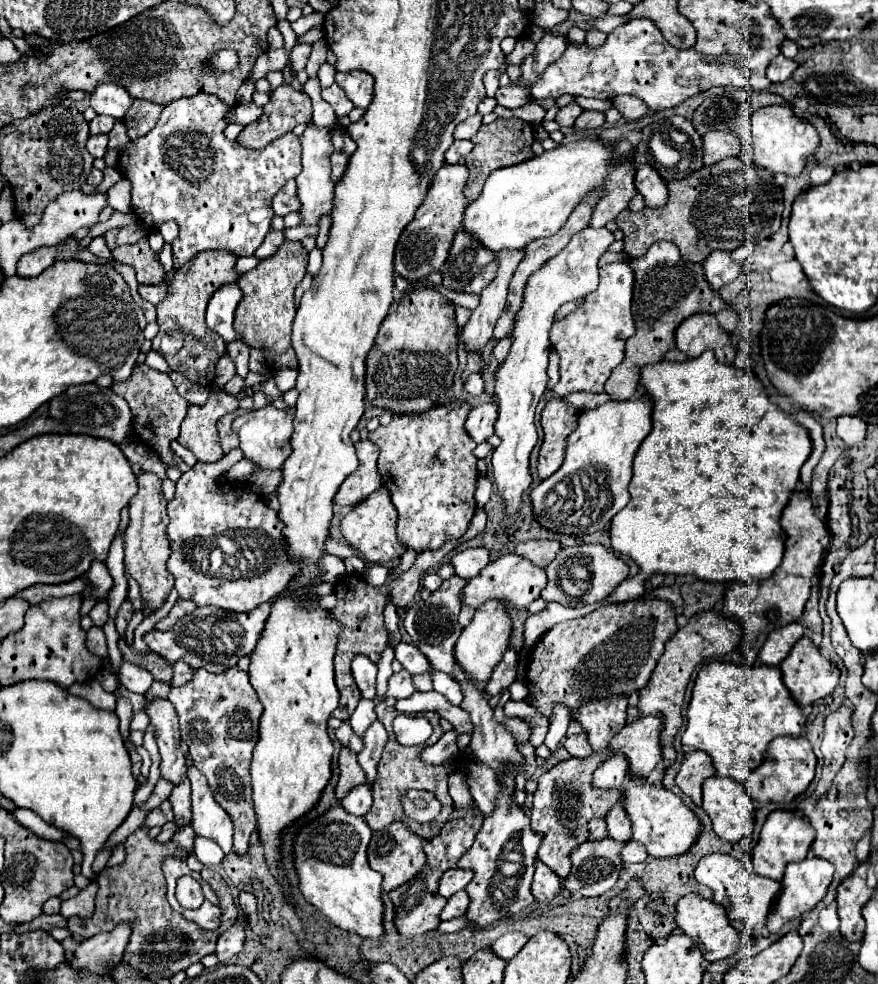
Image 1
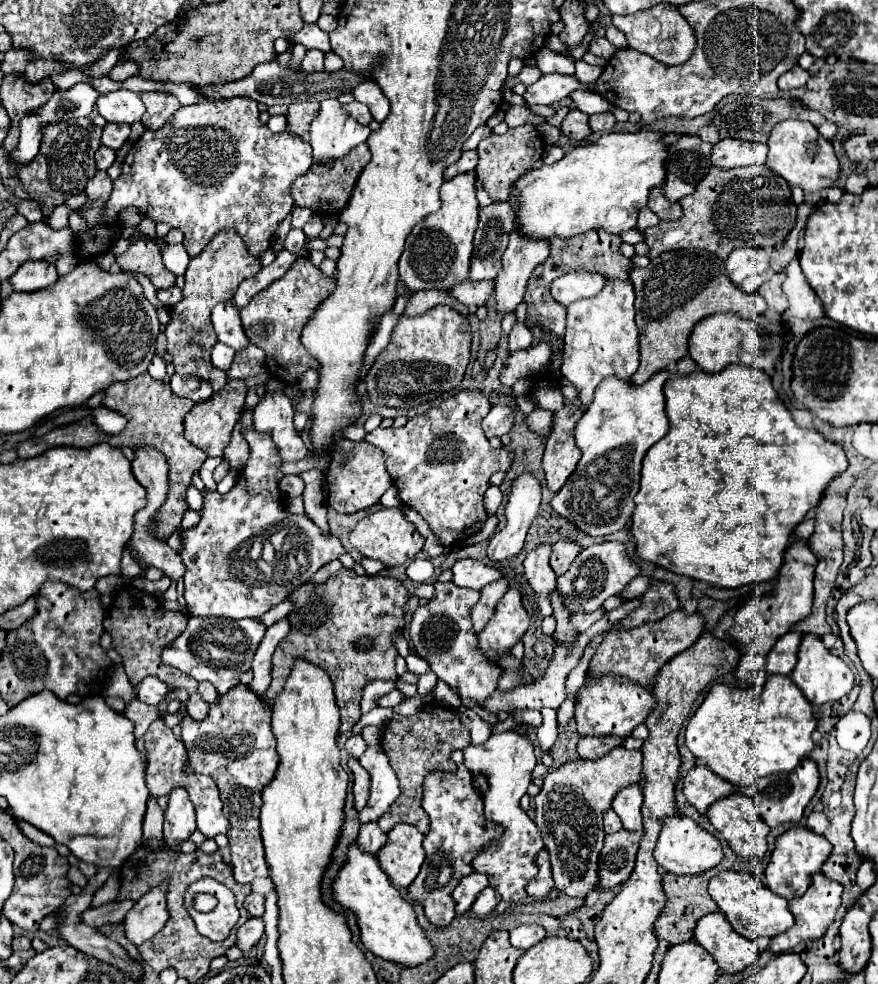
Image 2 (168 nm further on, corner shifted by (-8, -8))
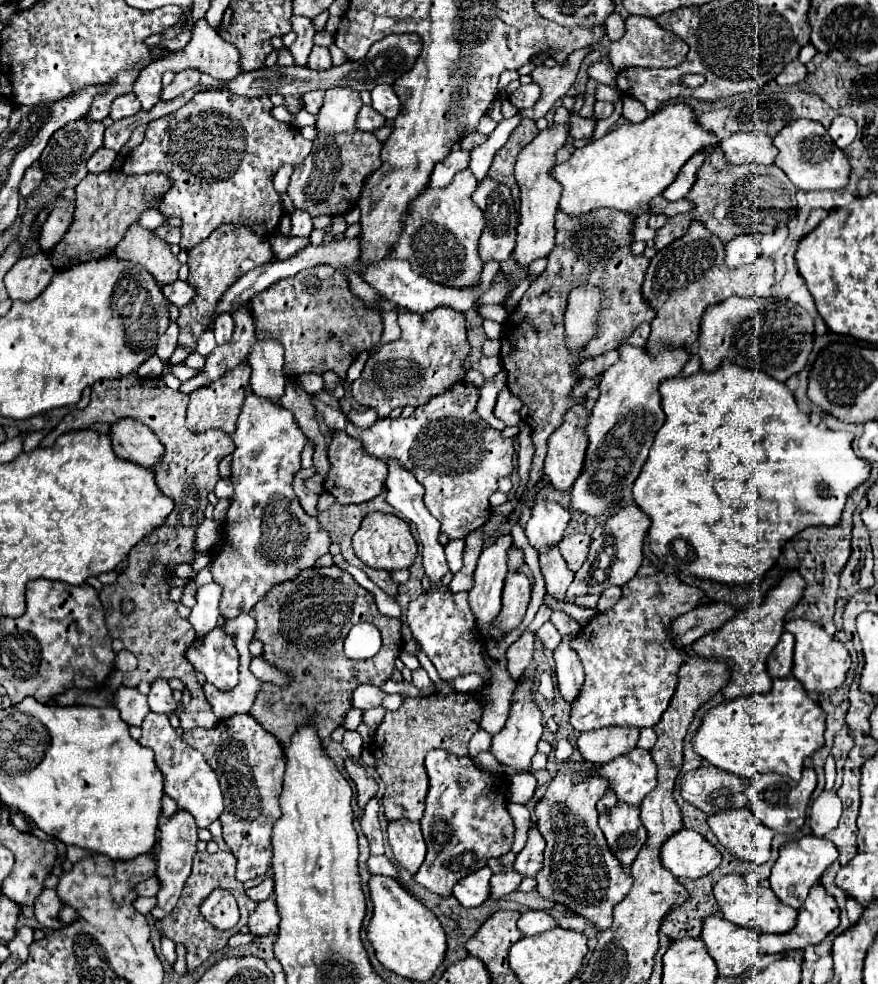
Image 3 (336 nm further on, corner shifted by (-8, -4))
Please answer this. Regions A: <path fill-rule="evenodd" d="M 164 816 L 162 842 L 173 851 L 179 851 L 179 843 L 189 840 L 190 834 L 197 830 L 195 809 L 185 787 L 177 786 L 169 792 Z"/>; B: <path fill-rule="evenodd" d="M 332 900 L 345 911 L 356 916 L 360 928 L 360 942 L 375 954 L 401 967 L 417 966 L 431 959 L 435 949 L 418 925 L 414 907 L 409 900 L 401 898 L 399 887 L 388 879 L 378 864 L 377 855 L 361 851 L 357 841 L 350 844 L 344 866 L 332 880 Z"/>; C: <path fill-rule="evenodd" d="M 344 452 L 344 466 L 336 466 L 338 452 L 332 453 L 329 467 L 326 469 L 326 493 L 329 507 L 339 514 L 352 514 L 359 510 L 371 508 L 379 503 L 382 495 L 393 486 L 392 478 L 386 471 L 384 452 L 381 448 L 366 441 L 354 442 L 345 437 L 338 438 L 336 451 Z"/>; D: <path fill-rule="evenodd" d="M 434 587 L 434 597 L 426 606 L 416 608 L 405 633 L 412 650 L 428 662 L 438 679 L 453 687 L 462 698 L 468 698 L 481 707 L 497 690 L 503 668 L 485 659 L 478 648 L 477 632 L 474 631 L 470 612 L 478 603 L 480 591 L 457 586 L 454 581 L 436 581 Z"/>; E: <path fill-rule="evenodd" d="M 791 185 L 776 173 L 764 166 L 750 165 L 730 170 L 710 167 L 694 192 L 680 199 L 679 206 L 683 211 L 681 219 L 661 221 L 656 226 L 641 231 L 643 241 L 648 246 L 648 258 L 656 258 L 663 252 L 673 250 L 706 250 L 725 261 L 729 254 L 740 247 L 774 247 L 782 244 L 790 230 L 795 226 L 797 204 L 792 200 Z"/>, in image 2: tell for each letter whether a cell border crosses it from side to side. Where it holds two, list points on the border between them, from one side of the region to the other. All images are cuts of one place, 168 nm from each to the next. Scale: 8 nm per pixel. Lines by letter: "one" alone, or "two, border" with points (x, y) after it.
A: one
B: one
C: one
D: one
E: one

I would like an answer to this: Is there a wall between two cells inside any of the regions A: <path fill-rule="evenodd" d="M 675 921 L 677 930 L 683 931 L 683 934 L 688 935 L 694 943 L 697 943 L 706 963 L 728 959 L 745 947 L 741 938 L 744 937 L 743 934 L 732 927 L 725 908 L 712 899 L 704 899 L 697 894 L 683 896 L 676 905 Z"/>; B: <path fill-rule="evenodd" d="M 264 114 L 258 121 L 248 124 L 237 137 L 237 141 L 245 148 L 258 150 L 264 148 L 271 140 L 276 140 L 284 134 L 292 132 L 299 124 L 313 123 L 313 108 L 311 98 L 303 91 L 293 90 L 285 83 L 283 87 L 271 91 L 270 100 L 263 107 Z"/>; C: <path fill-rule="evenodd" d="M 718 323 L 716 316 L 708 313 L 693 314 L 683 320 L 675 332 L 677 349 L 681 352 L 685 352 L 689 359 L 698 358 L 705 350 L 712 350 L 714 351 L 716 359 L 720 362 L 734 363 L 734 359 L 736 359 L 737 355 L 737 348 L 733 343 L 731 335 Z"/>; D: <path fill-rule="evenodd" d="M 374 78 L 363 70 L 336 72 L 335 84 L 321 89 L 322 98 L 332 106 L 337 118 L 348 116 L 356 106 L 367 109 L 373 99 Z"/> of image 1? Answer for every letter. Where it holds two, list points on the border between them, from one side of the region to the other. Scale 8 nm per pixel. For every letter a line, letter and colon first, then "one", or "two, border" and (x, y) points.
A: one
B: one
C: one
D: two, border (335, 82), (345, 95), (354, 107)

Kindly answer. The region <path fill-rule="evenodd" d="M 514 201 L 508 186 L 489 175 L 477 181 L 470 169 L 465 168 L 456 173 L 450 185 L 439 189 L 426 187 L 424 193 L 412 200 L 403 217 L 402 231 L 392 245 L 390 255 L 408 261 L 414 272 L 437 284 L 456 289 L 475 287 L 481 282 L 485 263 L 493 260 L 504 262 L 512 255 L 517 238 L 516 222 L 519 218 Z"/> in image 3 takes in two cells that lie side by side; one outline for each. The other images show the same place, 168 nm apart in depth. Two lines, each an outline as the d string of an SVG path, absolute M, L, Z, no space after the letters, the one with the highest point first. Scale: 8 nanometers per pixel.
M465 168L444 188L426 187L409 205L390 255L408 261L414 272L437 284L456 289L479 285L485 265L480 259L479 238L486 221L482 209L471 198L477 184L470 169Z
M485 175L483 180L478 181L476 190L471 196L476 205L482 209L485 216L486 225L479 238L480 259L485 263L497 260L504 262L512 255L517 238L517 220L519 218L514 207L514 199L511 190L505 184L501 184Z

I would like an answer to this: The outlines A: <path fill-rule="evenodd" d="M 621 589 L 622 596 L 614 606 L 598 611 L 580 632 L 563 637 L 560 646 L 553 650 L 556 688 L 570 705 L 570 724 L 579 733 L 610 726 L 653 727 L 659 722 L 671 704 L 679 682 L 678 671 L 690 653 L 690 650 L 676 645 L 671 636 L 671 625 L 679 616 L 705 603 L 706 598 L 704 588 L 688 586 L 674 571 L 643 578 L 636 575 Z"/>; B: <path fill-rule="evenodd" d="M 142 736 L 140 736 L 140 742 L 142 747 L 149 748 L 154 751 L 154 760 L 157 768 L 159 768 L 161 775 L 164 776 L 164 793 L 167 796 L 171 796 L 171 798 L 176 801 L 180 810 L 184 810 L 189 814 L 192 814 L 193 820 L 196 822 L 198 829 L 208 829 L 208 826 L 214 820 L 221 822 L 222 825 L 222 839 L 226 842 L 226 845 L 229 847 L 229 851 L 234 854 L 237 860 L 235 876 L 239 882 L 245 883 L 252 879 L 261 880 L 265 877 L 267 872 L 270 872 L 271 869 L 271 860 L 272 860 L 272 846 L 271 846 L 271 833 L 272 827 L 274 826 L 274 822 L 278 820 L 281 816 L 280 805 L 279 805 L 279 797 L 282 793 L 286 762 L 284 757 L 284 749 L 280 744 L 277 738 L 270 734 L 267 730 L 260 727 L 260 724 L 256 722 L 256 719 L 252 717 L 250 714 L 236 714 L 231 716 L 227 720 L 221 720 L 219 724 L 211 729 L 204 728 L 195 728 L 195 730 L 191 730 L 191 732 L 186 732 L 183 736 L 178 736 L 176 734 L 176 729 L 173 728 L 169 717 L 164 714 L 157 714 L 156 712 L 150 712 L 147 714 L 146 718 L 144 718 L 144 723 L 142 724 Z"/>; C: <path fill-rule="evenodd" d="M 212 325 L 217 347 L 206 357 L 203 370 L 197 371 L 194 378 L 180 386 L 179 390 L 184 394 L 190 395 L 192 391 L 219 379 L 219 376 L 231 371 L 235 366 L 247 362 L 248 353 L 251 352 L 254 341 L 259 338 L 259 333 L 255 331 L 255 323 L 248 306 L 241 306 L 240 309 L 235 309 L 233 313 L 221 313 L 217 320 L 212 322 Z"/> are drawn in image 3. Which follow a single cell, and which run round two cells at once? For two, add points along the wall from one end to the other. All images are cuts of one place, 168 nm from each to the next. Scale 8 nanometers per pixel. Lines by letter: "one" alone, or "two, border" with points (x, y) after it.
A: two, border (577, 633), (570, 642), (570, 647), (579, 659), (584, 676), (580, 691), (571, 707)
B: two, border (181, 736), (185, 743), (201, 754), (217, 777), (222, 793), (223, 807), (216, 818)
C: two, border (231, 313), (234, 323), (231, 337), (225, 343), (217, 345)

